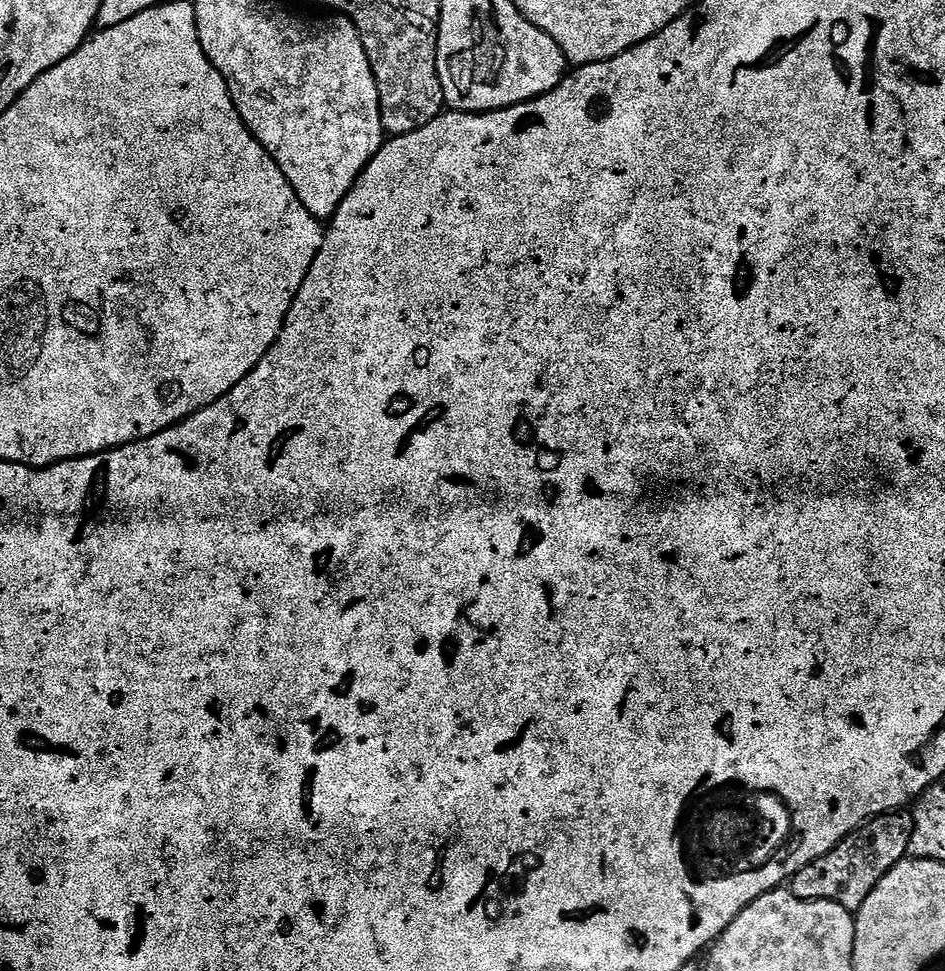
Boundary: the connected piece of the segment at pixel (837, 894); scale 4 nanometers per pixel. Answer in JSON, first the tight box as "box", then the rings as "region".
{"box":[790,810,912,900],"region":[[[893,810],[873,815],[860,825],[858,835],[851,834],[840,841],[827,854],[805,865],[795,873],[796,881],[790,884],[791,891],[807,900],[821,898],[844,898],[848,888],[844,885],[844,871],[860,868],[861,889],[873,888],[884,873],[891,870],[899,860],[909,855],[908,843],[912,837],[912,812]]]}

